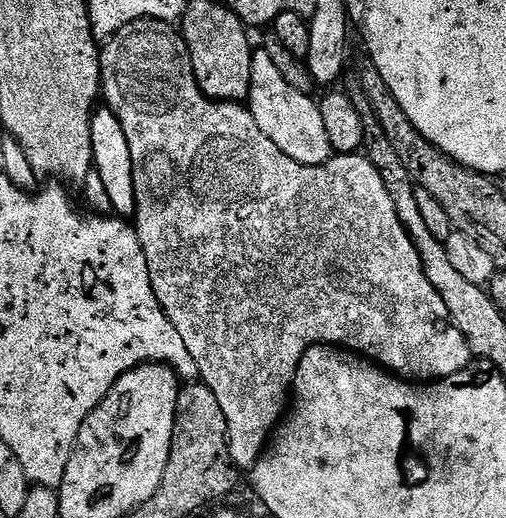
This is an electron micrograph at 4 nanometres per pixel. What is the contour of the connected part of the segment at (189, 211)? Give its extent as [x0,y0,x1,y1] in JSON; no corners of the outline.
[99,19,473,469]

